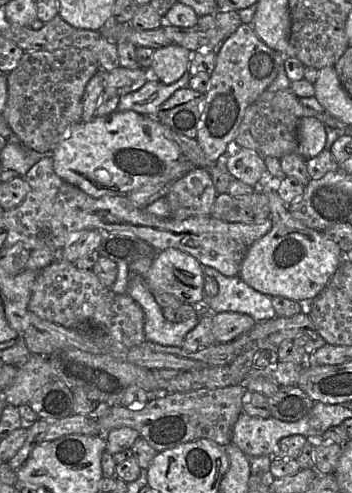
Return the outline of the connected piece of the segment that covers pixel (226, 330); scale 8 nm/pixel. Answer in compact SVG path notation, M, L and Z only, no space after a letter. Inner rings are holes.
M239 312L212 314L212 332L216 343L233 341L251 329L254 324L251 316Z

